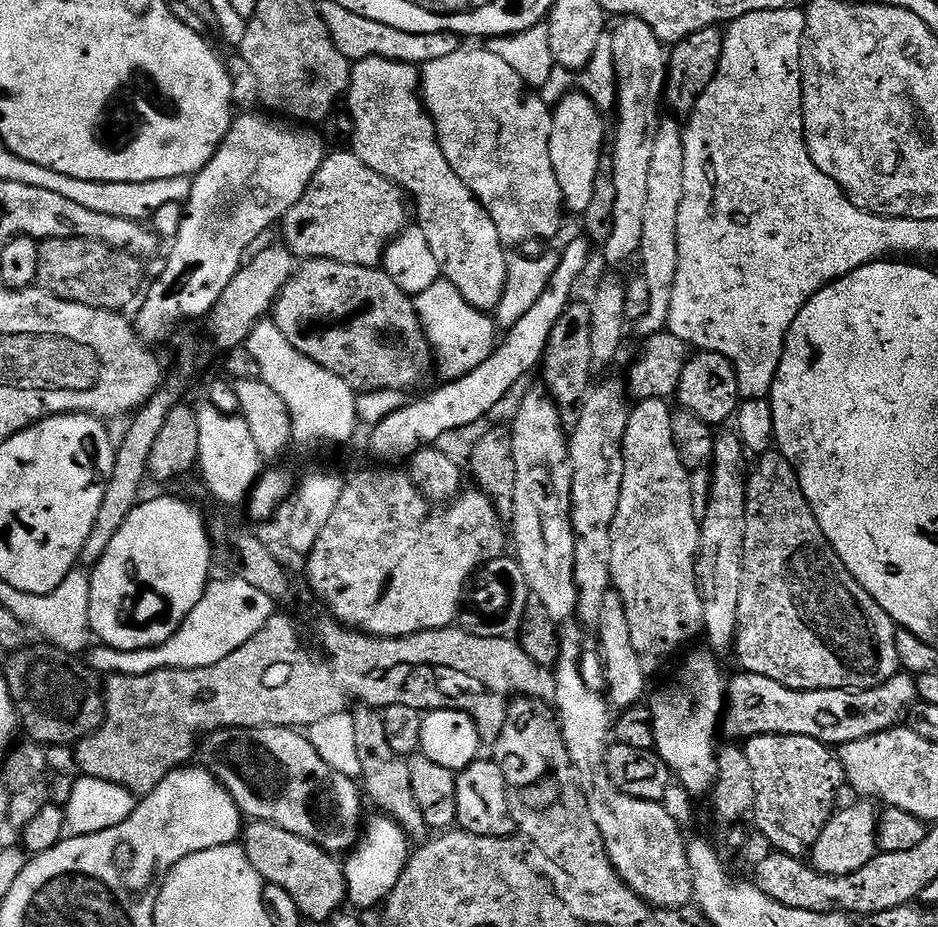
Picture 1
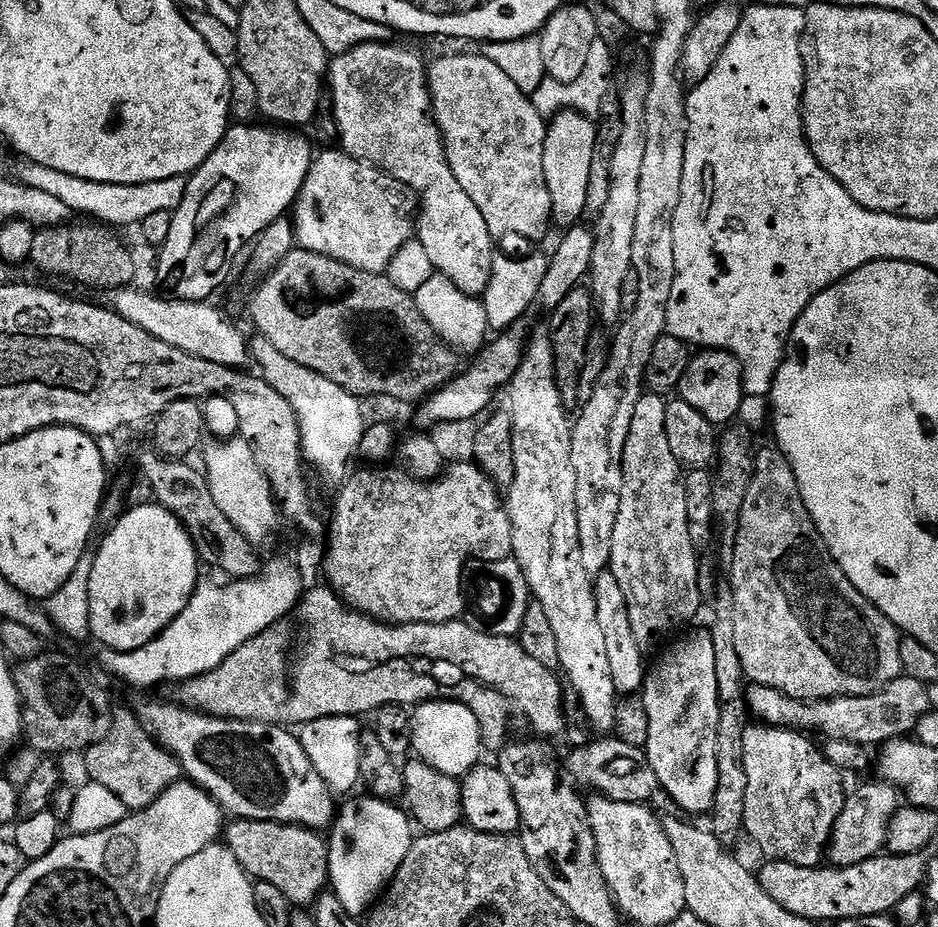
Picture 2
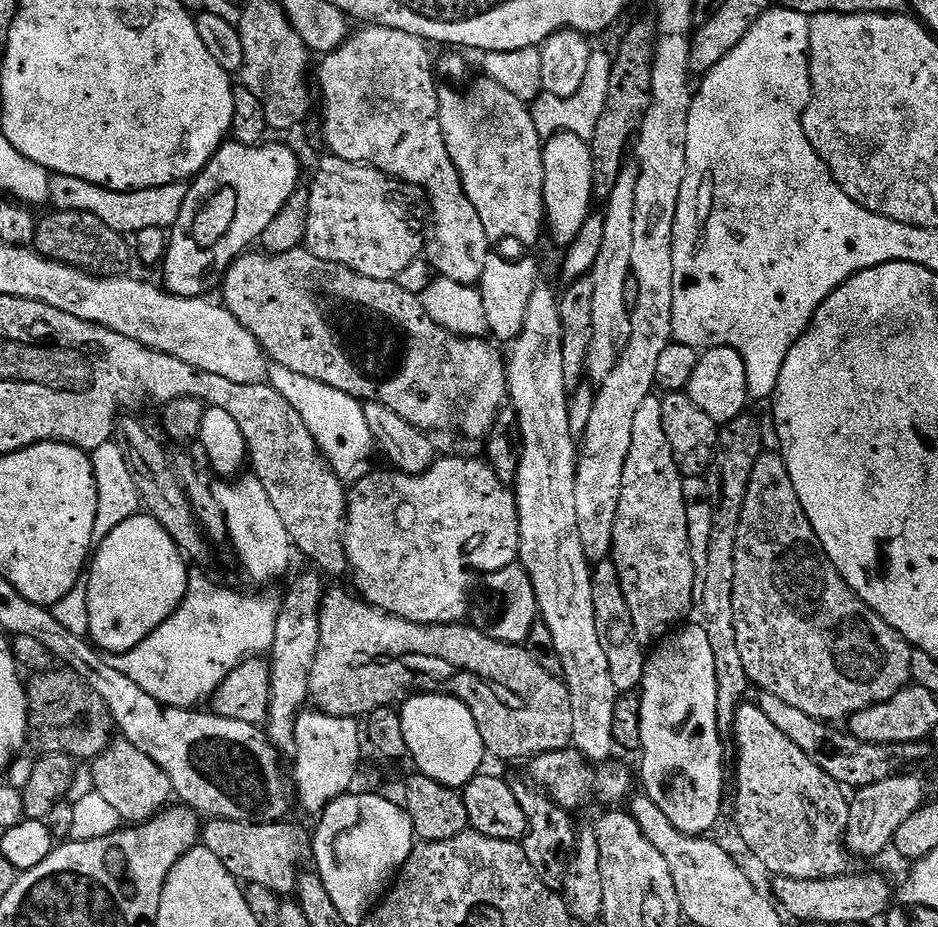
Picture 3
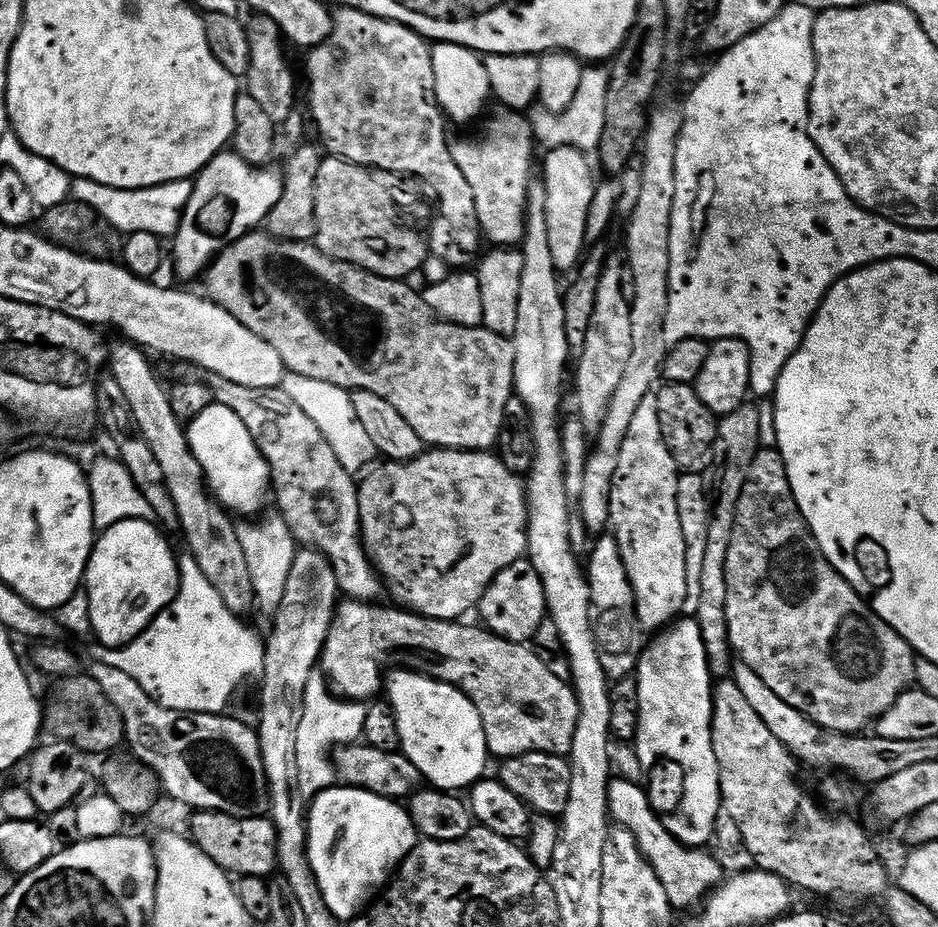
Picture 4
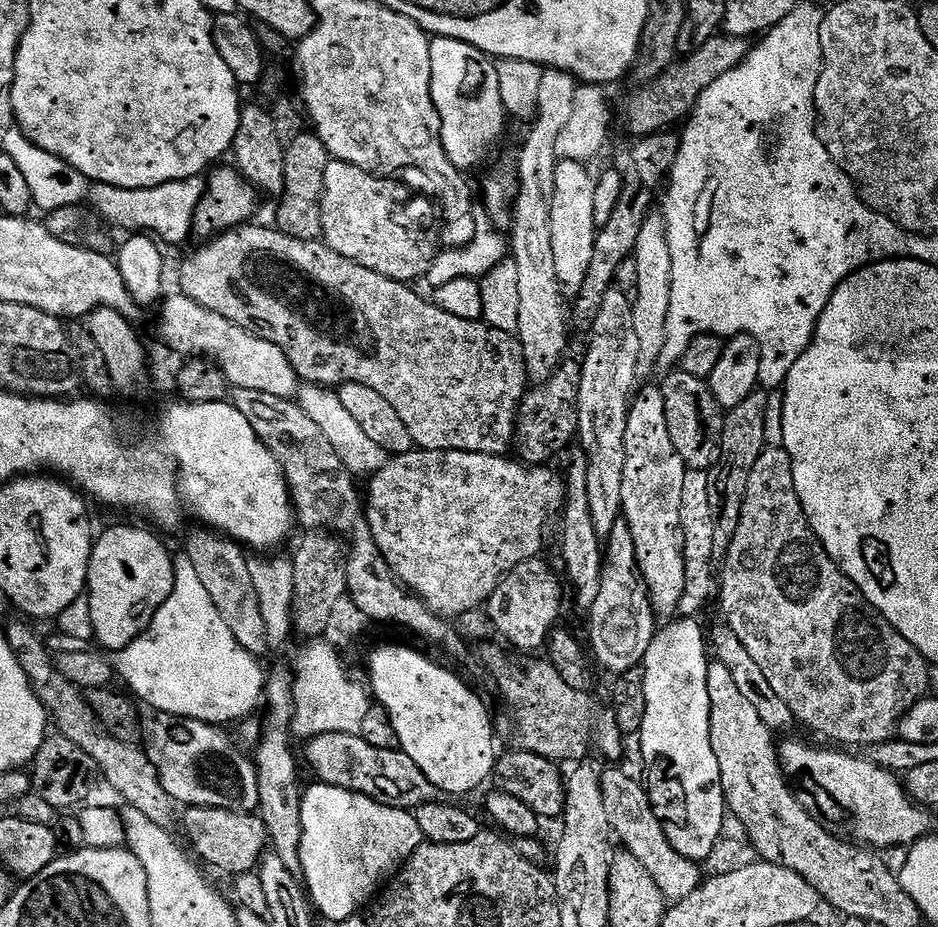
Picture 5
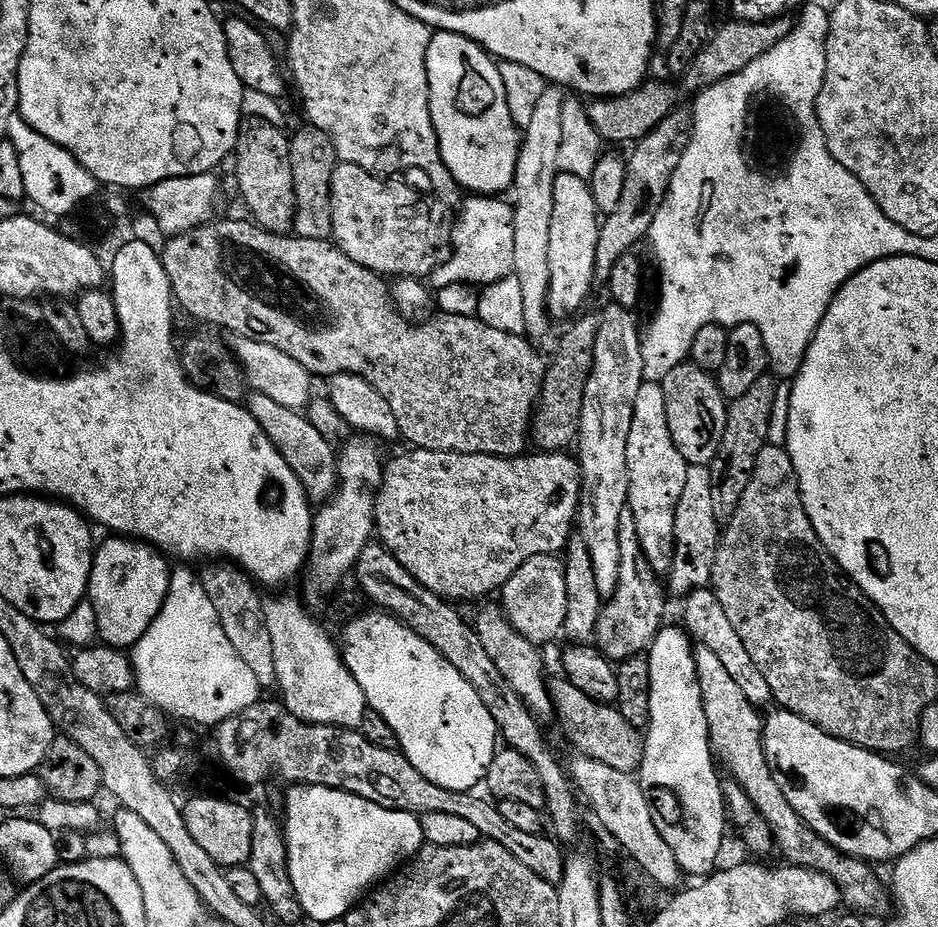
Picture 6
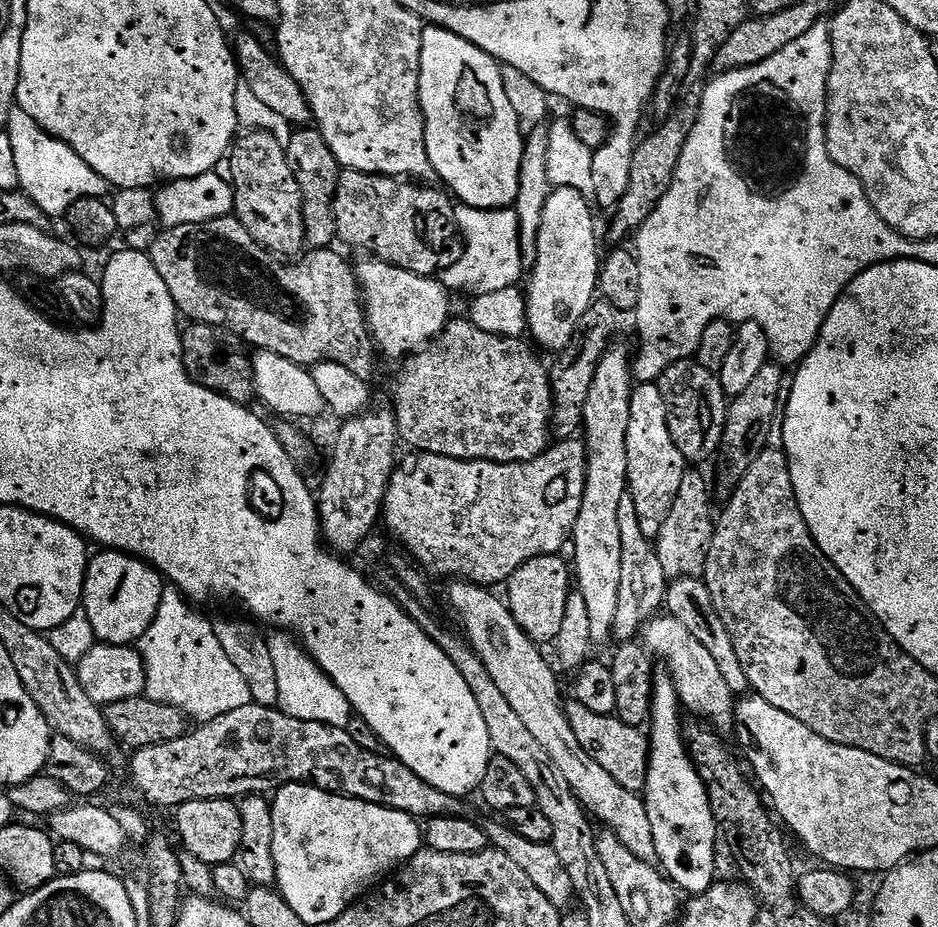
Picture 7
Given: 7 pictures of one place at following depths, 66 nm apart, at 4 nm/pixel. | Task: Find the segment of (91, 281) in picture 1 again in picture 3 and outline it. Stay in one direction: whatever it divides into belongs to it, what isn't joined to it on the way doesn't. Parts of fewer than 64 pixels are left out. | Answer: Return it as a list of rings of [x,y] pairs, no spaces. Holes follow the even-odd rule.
[[[52,210],[49,216],[39,217],[34,247],[48,259],[61,260],[63,264],[81,268],[84,272],[119,276],[129,271],[128,263],[134,260],[133,245],[124,240],[127,240],[125,233],[106,226],[106,222],[94,214]]]

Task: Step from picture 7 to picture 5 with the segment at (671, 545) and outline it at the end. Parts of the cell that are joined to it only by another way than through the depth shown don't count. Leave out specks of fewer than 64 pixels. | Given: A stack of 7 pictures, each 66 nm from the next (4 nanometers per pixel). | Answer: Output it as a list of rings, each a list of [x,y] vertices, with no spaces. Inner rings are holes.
[[[687,469],[683,476],[682,506],[679,508],[679,520],[684,552],[684,577],[686,586],[679,599],[677,615],[685,619],[693,619],[705,606],[711,592],[714,592],[714,524],[713,511],[710,510],[709,476],[704,470]]]

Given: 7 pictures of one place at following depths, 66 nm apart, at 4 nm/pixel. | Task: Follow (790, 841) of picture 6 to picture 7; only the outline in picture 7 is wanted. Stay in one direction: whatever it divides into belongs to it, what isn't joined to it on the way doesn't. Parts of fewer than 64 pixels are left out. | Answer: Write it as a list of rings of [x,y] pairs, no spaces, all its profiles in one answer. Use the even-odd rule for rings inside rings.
[[[670,614],[652,616],[642,629],[642,640],[649,653],[660,652],[661,658],[668,663],[666,668],[676,683],[681,705],[687,711],[689,708],[690,711],[697,712],[700,715],[697,717],[710,722],[717,732],[728,734],[732,724],[734,728],[737,723],[737,701],[726,678],[722,678],[722,670],[718,670],[718,662],[714,662],[710,650],[706,650],[706,646],[702,646],[702,642],[698,642],[698,638],[694,638],[694,634],[690,634],[690,630],[686,630],[686,626],[682,626],[682,622],[678,622],[678,618]]]

